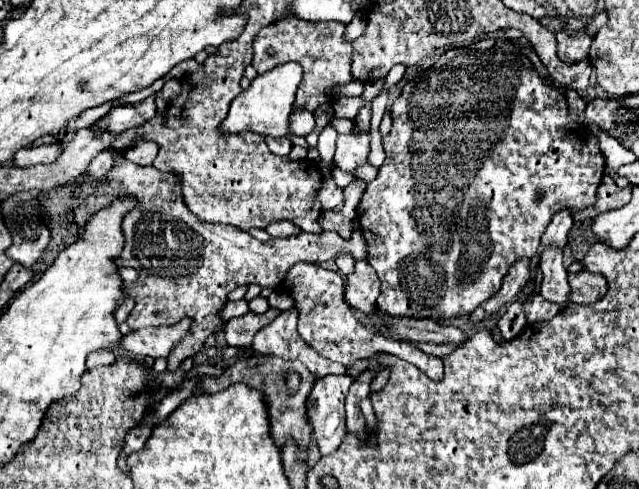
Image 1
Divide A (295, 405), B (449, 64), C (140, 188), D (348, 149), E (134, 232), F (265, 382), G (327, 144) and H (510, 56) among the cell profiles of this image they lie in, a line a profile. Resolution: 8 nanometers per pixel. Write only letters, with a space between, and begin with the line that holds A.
A F
B H
C E
D
G

